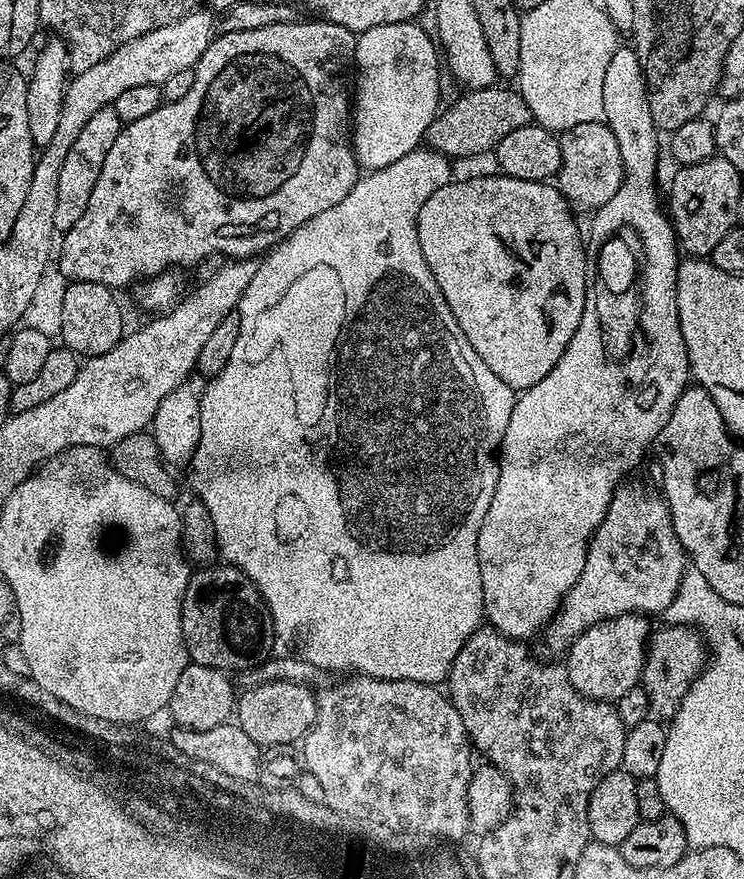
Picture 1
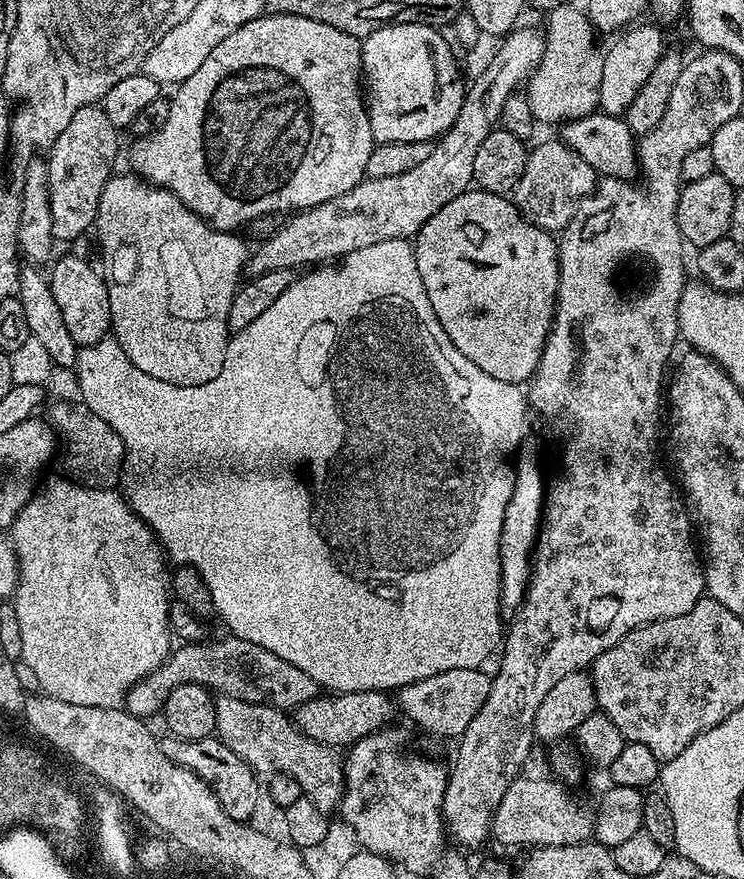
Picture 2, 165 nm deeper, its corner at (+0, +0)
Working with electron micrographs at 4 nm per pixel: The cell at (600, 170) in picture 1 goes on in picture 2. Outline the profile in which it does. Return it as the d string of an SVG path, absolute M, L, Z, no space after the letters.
M559 138L544 140L537 148L533 147L528 154L526 170L522 170L522 178L518 178L516 187L510 196L516 209L532 224L542 230L559 234L572 221L580 207L581 200L595 190L598 174L590 166L590 162L582 157Z

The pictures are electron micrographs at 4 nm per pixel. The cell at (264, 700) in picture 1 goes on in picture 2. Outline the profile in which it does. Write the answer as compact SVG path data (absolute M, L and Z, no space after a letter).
M362 690L321 694L295 709L294 722L300 727L303 736L309 736L329 746L351 746L380 728L389 727L393 723L392 715L397 715L397 712L398 705L387 691Z

